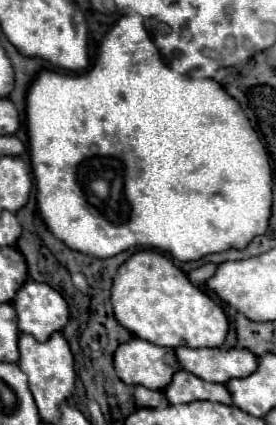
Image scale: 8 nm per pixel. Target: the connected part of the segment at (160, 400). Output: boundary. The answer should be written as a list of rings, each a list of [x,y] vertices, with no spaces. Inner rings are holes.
[[[137,385],[133,395],[135,395],[135,405],[137,407],[167,407],[169,405],[163,391],[153,391],[153,389]]]

